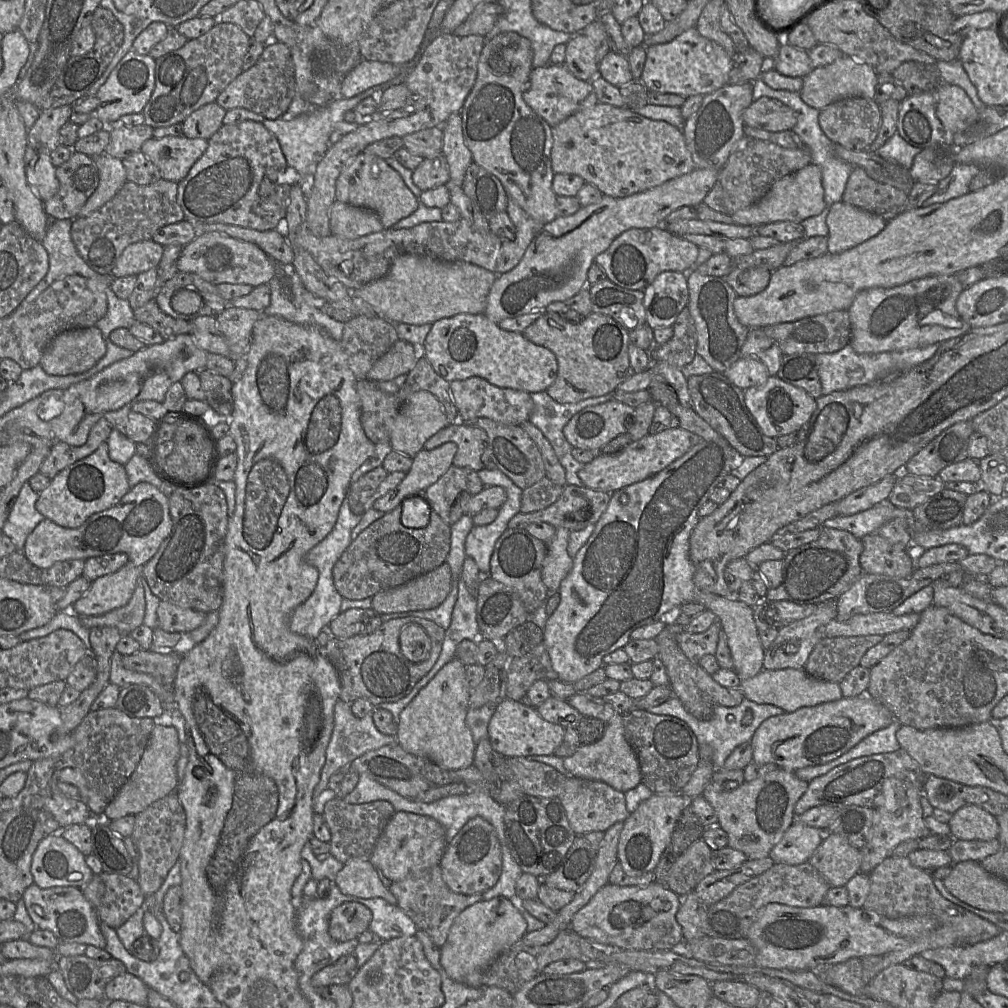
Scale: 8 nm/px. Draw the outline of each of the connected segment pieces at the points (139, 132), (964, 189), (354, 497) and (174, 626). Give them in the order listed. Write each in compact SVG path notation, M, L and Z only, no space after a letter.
M143 124L112 129L110 141L103 154L123 160L140 152L143 143L153 138L154 128Z
M954 163L950 174L937 183L936 192L920 206L943 203L971 192L970 182L980 169L980 166L973 163Z
M380 466L365 473L351 484L346 501L354 514L362 515L372 507L375 501L372 496L387 475L388 472Z
M160 601L157 608L158 627L166 632L187 633L198 628L206 614Z

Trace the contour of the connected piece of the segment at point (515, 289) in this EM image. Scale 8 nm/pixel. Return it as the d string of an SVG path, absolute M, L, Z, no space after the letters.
M695 169L627 197L603 196L599 202L582 206L570 216L557 217L544 224L517 266L495 279L487 296L485 316L497 324L507 318L544 310L552 302L575 296L587 287L587 272L596 256L615 238L628 229L662 226L676 209L703 203L717 180L718 170Z

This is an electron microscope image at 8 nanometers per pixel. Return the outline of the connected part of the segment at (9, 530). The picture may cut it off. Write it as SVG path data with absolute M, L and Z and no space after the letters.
M25 483L2 528L1 533L11 539L17 552L23 551L29 534L46 519L35 507L38 497L39 494L32 490L29 483Z

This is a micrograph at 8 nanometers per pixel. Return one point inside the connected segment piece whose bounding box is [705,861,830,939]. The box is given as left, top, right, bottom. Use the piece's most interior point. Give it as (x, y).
(801, 885)

